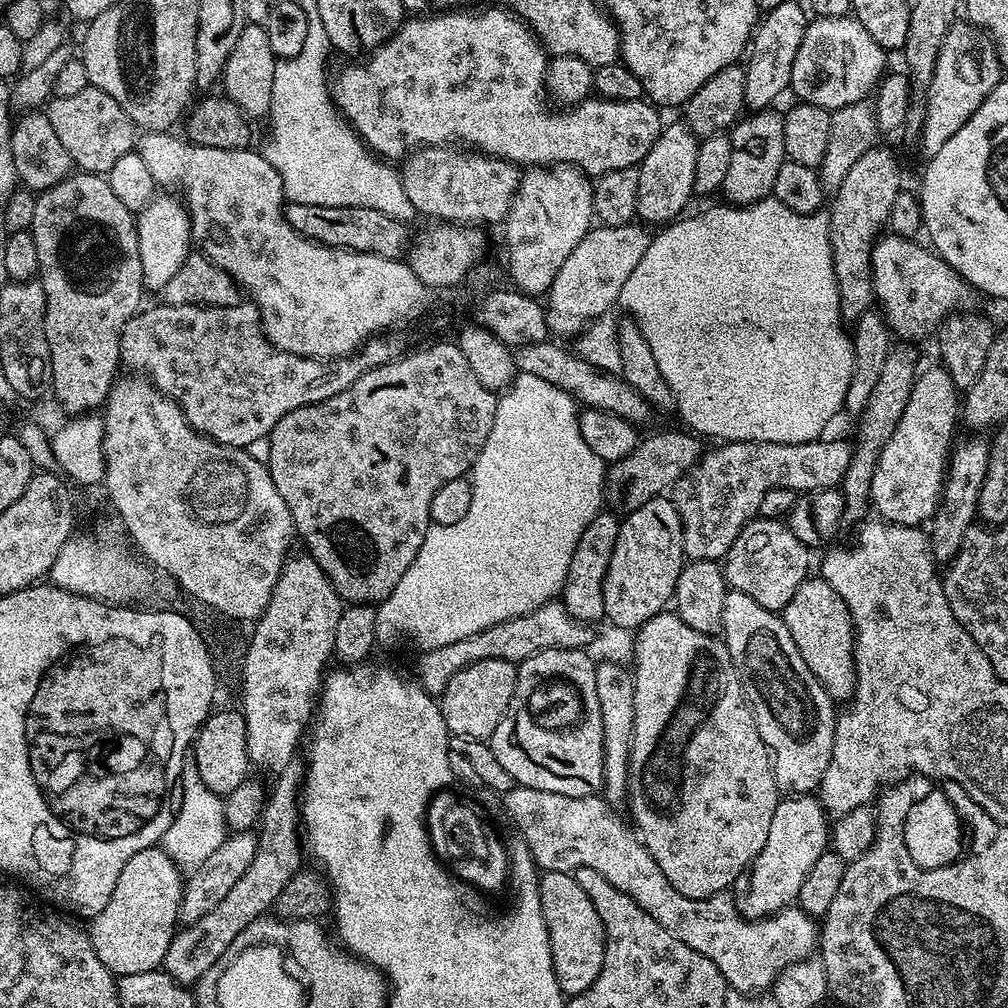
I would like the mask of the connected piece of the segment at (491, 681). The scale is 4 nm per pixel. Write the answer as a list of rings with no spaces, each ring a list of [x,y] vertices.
[[[487,660],[474,662],[454,678],[446,686],[446,690],[438,698],[442,718],[446,722],[452,736],[465,736],[471,740],[487,741],[494,734],[498,722],[506,714],[510,706],[510,698],[514,698],[517,665],[505,660]]]

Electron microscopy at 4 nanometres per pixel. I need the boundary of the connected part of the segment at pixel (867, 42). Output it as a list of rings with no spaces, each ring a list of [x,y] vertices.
[[[851,15],[816,16],[809,23],[802,46],[798,46],[798,58],[794,58],[791,95],[796,95],[797,101],[829,110],[863,101],[885,75],[884,58],[886,52]]]

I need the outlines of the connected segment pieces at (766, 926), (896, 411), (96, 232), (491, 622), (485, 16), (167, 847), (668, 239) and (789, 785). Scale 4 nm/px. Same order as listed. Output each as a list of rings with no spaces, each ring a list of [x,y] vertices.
[[[513,786],[510,791],[503,793],[504,808],[508,811],[510,819],[516,823],[515,831],[526,842],[526,846],[530,846],[530,854],[534,854],[534,862],[537,868],[544,872],[570,872],[575,874],[579,868],[589,868],[590,870],[598,870],[598,874],[602,874],[602,878],[606,878],[606,882],[610,882],[610,886],[618,886],[618,890],[622,890],[622,894],[630,894],[630,898],[634,898],[634,902],[638,902],[638,906],[642,906],[642,910],[646,910],[646,914],[650,914],[650,918],[654,918],[654,922],[658,922],[658,926],[666,926],[666,930],[670,930],[670,934],[674,934],[674,938],[678,938],[678,942],[686,942],[686,946],[690,946],[690,950],[698,950],[698,954],[702,954],[702,958],[710,958],[710,962],[714,962],[714,966],[718,966],[718,970],[722,970],[722,978],[728,983],[729,989],[745,994],[764,994],[771,989],[773,982],[782,974],[782,970],[786,970],[786,966],[790,966],[799,960],[809,959],[817,951],[818,948],[818,924],[813,917],[807,916],[798,906],[789,906],[777,912],[774,916],[766,916],[763,920],[748,920],[736,909],[735,899],[731,895],[721,894],[719,896],[711,896],[710,898],[686,898],[682,894],[678,894],[678,890],[674,890],[674,886],[670,886],[670,882],[666,878],[666,874],[662,874],[662,870],[658,866],[658,862],[654,862],[654,858],[646,850],[643,840],[631,827],[628,828],[615,816],[613,807],[604,799],[603,795],[595,796],[567,796],[566,794],[554,794],[550,790],[534,790],[533,788],[521,788]]]
[[[900,342],[889,352],[886,362],[882,365],[882,374],[874,385],[874,392],[870,394],[870,402],[866,402],[864,411],[858,417],[860,425],[856,428],[852,461],[842,481],[844,499],[849,505],[860,504],[863,500],[865,503],[871,497],[872,475],[882,446],[890,438],[890,434],[894,434],[894,426],[898,426],[902,418],[902,410],[906,410],[910,402],[910,390],[918,375],[916,352],[912,348],[915,347],[911,343]]]
[[[73,171],[62,182],[50,186],[44,192],[35,197],[36,205],[32,208],[32,225],[30,231],[34,238],[34,246],[38,246],[38,262],[40,271],[38,279],[44,293],[46,294],[46,314],[44,315],[44,329],[46,330],[46,342],[50,350],[52,367],[50,369],[50,392],[56,395],[56,400],[60,403],[60,408],[64,412],[69,412],[69,417],[75,418],[85,414],[92,414],[97,411],[107,401],[113,384],[118,379],[116,368],[121,367],[120,363],[120,339],[122,330],[130,318],[141,311],[142,303],[140,299],[146,295],[144,279],[142,278],[142,258],[138,254],[138,234],[136,233],[136,216],[126,206],[122,206],[122,201],[110,190],[107,179],[103,175],[94,172]]]
[[[519,373],[516,379],[503,389],[502,395],[496,401],[494,426],[490,430],[490,438],[486,438],[486,446],[478,454],[472,464],[470,479],[472,481],[472,497],[470,511],[462,522],[454,522],[454,526],[429,527],[426,538],[422,542],[422,550],[418,550],[418,558],[410,562],[410,570],[402,574],[398,586],[376,608],[376,638],[381,645],[392,644],[403,636],[416,640],[417,649],[427,650],[438,646],[450,646],[450,642],[459,642],[462,638],[470,638],[470,634],[478,634],[478,630],[486,630],[498,626],[507,620],[530,614],[538,610],[538,606],[549,604],[563,593],[566,582],[566,570],[570,566],[570,558],[574,558],[574,546],[578,546],[578,538],[582,538],[582,530],[590,526],[592,519],[602,510],[604,499],[604,477],[606,462],[586,446],[582,439],[580,417],[577,401],[568,392],[563,392],[558,386],[550,386],[550,382],[542,382],[542,378],[534,378],[534,374]]]
[[[493,6],[493,8],[480,8],[477,12],[464,12],[465,10],[453,10],[451,12],[442,12],[439,14],[425,14],[423,16],[417,16],[415,18],[405,19],[404,23],[400,25],[400,28],[394,35],[391,36],[386,43],[383,44],[380,48],[376,48],[371,54],[364,59],[361,59],[359,62],[348,62],[348,65],[345,66],[344,69],[341,70],[340,73],[335,73],[334,79],[330,84],[330,91],[332,94],[332,103],[336,105],[337,110],[340,112],[340,115],[344,117],[345,120],[351,124],[353,130],[355,130],[358,135],[360,135],[360,139],[364,141],[365,144],[368,145],[369,149],[379,159],[385,162],[397,162],[403,161],[405,157],[409,155],[413,150],[417,148],[423,148],[425,146],[467,146],[469,149],[475,150],[477,153],[493,157],[498,160],[508,160],[509,163],[515,164],[517,166],[555,166],[558,164],[567,164],[574,168],[579,168],[581,172],[584,173],[585,176],[589,178],[595,178],[601,176],[602,174],[606,174],[610,170],[622,170],[623,168],[634,168],[639,165],[641,160],[646,158],[646,154],[650,150],[650,146],[654,146],[654,142],[660,136],[660,130],[662,127],[662,119],[660,120],[660,116],[658,113],[657,105],[649,102],[647,99],[642,100],[602,100],[599,98],[589,98],[581,102],[581,104],[573,104],[571,106],[565,107],[561,110],[559,107],[553,106],[550,103],[550,97],[544,86],[544,79],[546,78],[546,70],[548,69],[548,62],[550,59],[549,53],[544,51],[544,45],[540,43],[539,40],[536,39],[536,35],[528,29],[528,25],[524,23],[523,20],[520,20],[515,16],[512,12],[509,12],[508,9],[502,8],[499,6]]]
[[[194,766],[185,767],[182,787],[178,792],[178,807],[170,822],[170,830],[166,830],[162,841],[164,853],[176,863],[177,868],[193,870],[201,866],[202,862],[221,846],[228,835],[224,800],[204,785]]]
[[[774,198],[759,200],[757,204],[746,204],[743,206],[723,206],[724,208],[708,208],[705,212],[700,212],[697,216],[685,215],[683,218],[677,219],[675,222],[669,223],[667,226],[659,229],[660,233],[652,236],[650,246],[646,250],[646,254],[642,254],[642,258],[638,262],[638,266],[634,266],[634,271],[630,273],[630,278],[626,278],[626,286],[622,286],[620,291],[619,307],[629,308],[631,319],[636,321],[640,328],[640,333],[646,338],[646,342],[650,342],[650,350],[654,353],[654,358],[658,362],[658,370],[662,370],[662,378],[666,382],[666,386],[670,386],[672,391],[672,399],[674,401],[675,411],[680,411],[680,416],[685,420],[687,427],[691,429],[695,435],[701,438],[713,436],[716,442],[731,442],[733,440],[753,440],[754,442],[782,442],[783,444],[805,444],[811,440],[819,440],[825,435],[824,427],[835,418],[841,415],[844,399],[846,398],[846,388],[850,386],[850,378],[854,370],[854,350],[852,349],[851,335],[846,331],[845,321],[842,319],[840,311],[840,295],[838,294],[838,286],[834,278],[834,262],[832,261],[832,247],[830,246],[830,234],[828,233],[828,212],[821,210],[819,212],[811,212],[810,214],[798,214],[794,210],[790,210],[790,206],[782,206],[782,202],[778,202]]]
[[[731,590],[726,594],[726,602],[722,602],[722,639],[728,648],[740,684],[744,687],[744,697],[756,719],[758,734],[772,757],[772,773],[777,789],[788,796],[815,793],[822,782],[822,774],[826,774],[826,766],[830,766],[836,733],[837,705],[828,697],[818,678],[810,674],[810,666],[802,662],[802,654],[798,654],[798,646],[794,646],[794,638],[790,638],[790,630],[786,630],[783,619],[777,613],[758,606],[758,602],[750,598],[750,594]]]

